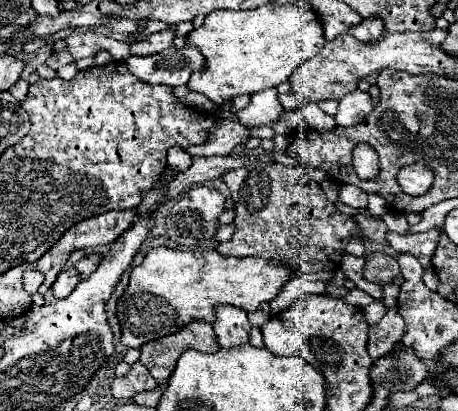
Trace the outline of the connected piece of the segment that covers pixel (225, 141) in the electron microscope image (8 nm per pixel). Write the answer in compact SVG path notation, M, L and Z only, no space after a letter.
M223 110L221 122L211 130L211 136L207 138L207 142L197 144L197 146L189 146L187 152L193 158L195 156L229 156L233 152L233 148L237 144L241 144L247 136L273 140L275 132L273 132L271 126L259 126L259 128L247 130L245 126L239 124L239 120L235 118L233 112Z

